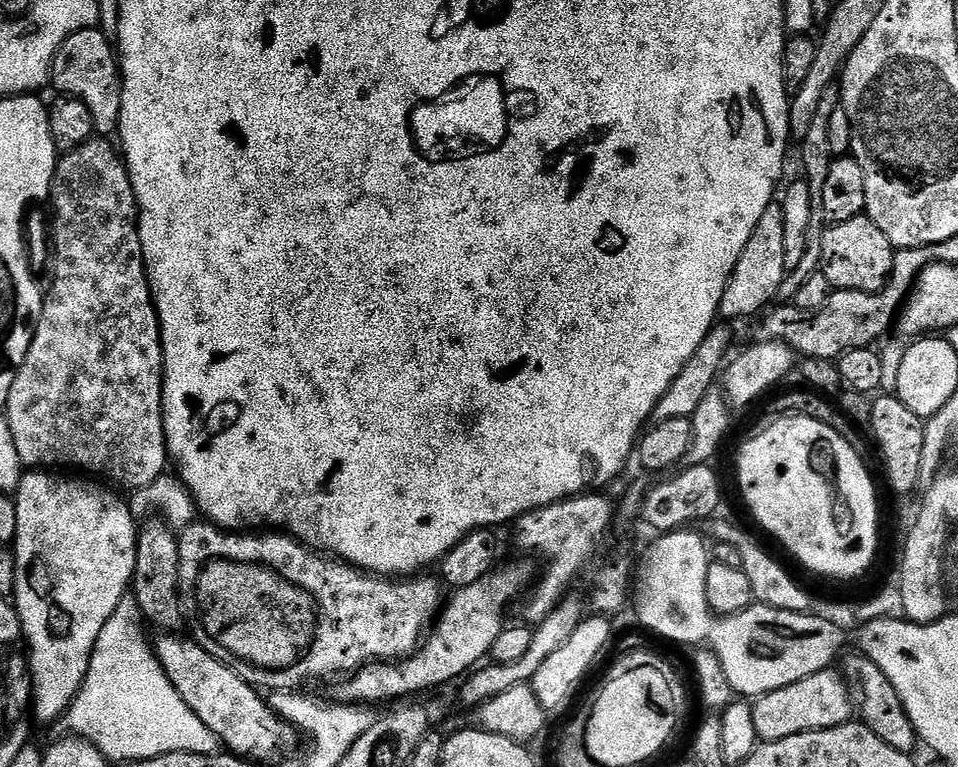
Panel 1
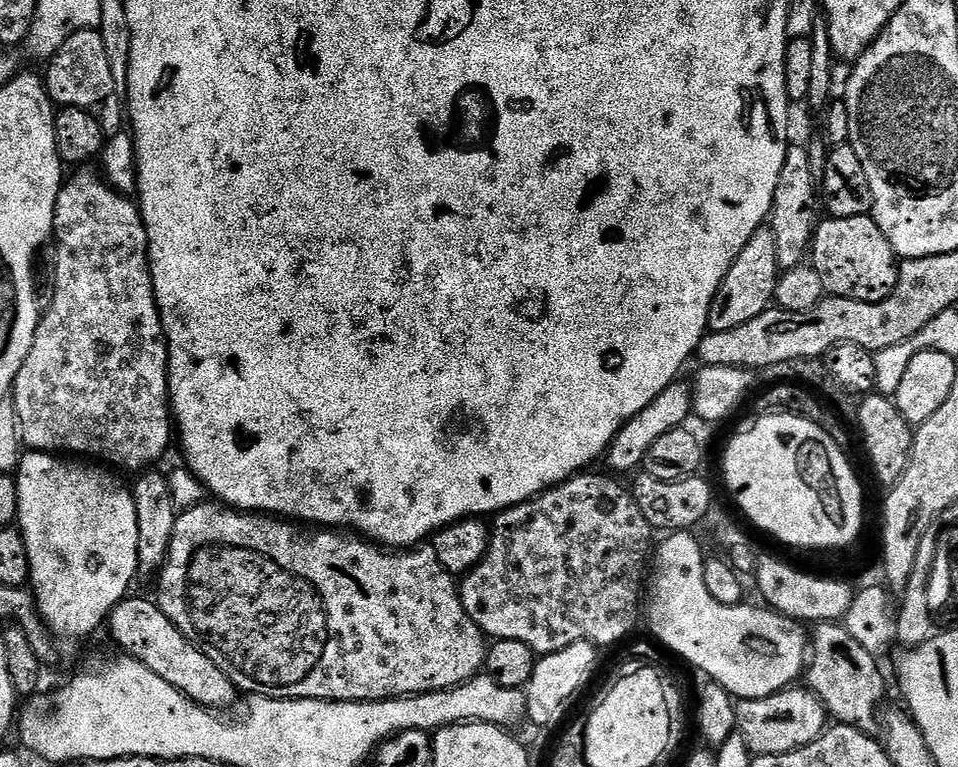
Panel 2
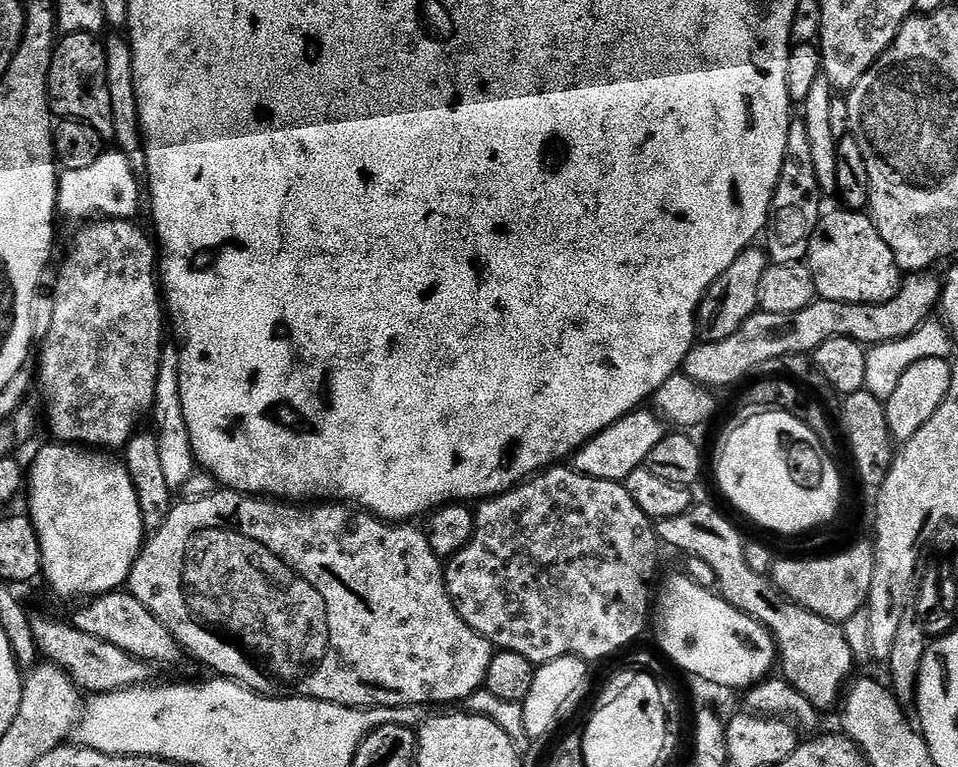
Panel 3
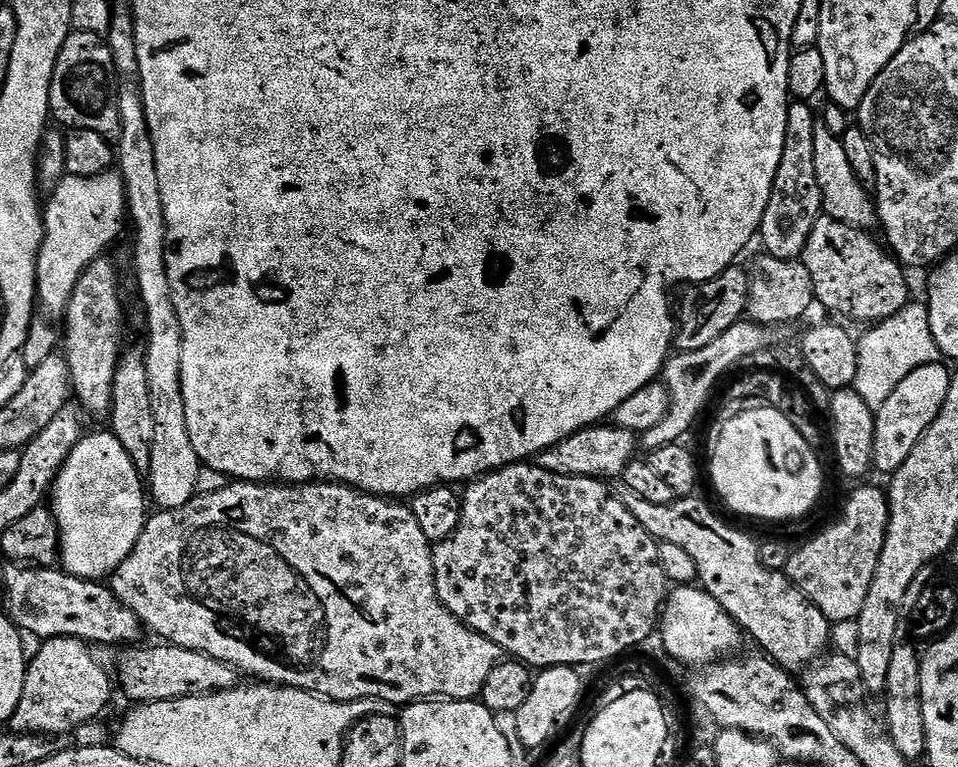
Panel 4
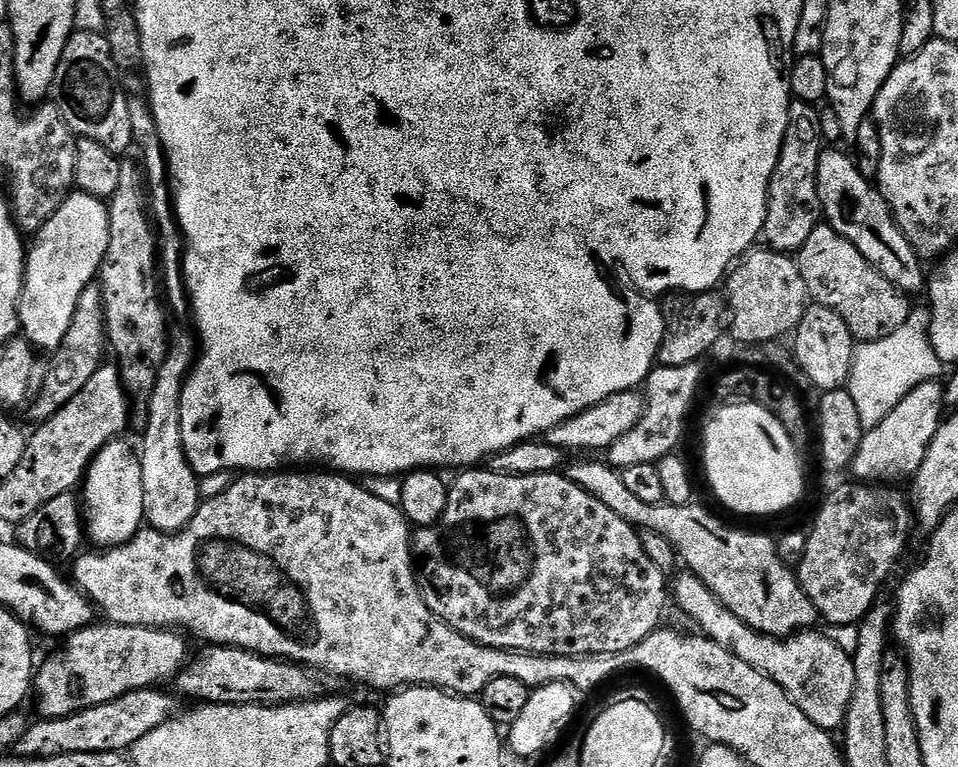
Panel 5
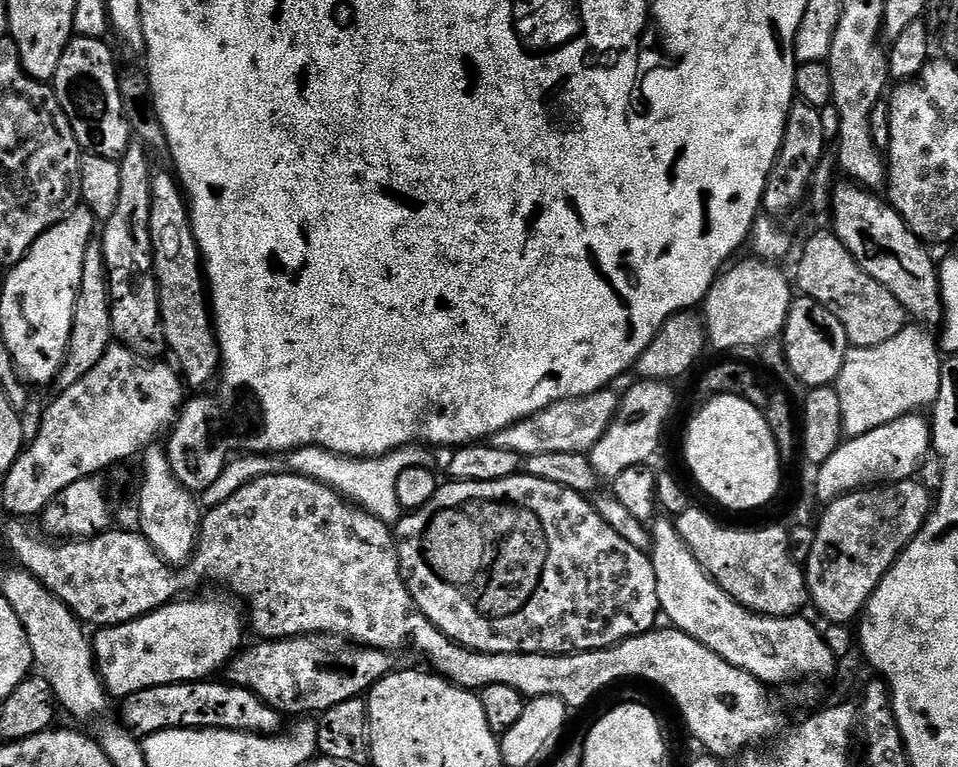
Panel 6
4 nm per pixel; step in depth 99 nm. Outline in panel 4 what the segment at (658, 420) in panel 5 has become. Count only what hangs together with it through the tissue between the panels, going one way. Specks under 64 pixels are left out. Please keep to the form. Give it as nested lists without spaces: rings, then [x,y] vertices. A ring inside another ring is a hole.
[[[744,318],[739,324],[730,326],[730,330],[722,334],[722,338],[714,338],[710,346],[702,346],[702,350],[677,351],[669,355],[668,363],[665,364],[662,373],[662,383],[668,387],[668,412],[662,418],[662,422],[654,426],[654,430],[643,433],[643,447],[645,444],[645,449],[651,450],[683,441],[685,439],[683,436],[695,426],[696,419],[703,414],[716,383],[731,368],[738,367],[743,360],[758,355],[764,347],[767,349],[773,343],[772,335],[774,335],[773,329],[765,328],[763,324],[753,324],[751,320]]]

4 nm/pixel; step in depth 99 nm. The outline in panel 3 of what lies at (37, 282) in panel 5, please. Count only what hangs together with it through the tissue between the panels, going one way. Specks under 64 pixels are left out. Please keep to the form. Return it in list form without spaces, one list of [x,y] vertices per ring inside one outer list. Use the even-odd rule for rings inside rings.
[[[105,150],[105,152],[103,152],[88,168],[83,170],[63,170],[59,173],[56,181],[56,207],[59,215],[61,217],[69,216],[72,220],[84,220],[80,222],[95,222],[97,220],[132,220],[133,218],[136,218],[136,215],[140,212],[140,196],[142,200],[142,190],[141,187],[139,190],[136,180],[138,180],[138,174],[129,166],[129,159],[126,158],[126,154],[122,154],[115,150]]]

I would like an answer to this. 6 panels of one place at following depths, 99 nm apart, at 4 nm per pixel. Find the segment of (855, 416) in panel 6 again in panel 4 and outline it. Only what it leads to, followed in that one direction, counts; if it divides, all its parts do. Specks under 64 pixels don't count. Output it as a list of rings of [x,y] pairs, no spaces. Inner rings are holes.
[[[910,302],[898,314],[871,325],[863,337],[859,337],[858,374],[856,375],[855,390],[862,394],[866,406],[873,410],[882,406],[894,389],[900,385],[902,378],[910,374],[910,370],[918,370],[918,366],[937,363],[941,359],[940,347],[934,342],[934,334],[930,330],[927,303]]]

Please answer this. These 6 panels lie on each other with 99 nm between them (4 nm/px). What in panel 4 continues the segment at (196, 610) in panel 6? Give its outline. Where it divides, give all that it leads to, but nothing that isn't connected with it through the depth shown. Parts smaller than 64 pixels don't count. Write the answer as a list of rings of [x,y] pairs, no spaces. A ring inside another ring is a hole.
[[[55,636],[39,645],[36,657],[27,661],[22,698],[14,710],[11,727],[18,732],[34,732],[49,738],[75,733],[78,726],[97,719],[112,700],[114,676],[95,656],[93,645],[74,638]]]

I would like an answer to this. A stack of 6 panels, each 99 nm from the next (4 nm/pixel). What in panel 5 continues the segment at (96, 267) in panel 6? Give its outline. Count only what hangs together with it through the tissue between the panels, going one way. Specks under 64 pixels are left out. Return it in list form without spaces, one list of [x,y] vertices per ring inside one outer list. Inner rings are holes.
[[[93,282],[82,290],[82,295],[78,298],[78,306],[74,310],[74,318],[70,318],[70,326],[66,329],[66,338],[62,338],[62,346],[58,346],[55,352],[51,353],[49,359],[49,370],[47,371],[46,382],[43,383],[42,392],[38,398],[31,401],[32,416],[35,423],[41,425],[46,423],[105,363],[104,348],[106,352],[106,333],[104,330],[104,299],[99,283]]]

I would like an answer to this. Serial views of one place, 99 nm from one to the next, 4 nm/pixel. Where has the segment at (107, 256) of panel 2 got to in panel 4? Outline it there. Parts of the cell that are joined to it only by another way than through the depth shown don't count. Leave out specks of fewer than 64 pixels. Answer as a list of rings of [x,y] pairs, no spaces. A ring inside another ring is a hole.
[[[108,258],[95,260],[84,271],[82,278],[78,278],[78,282],[74,286],[74,294],[68,303],[68,310],[63,313],[62,320],[64,320],[62,348],[70,357],[72,365],[72,390],[75,403],[85,413],[87,413],[86,411],[107,413],[112,406],[112,387],[114,386],[116,367],[120,361],[121,351],[126,344],[124,341],[124,304],[120,301],[120,276]]]

